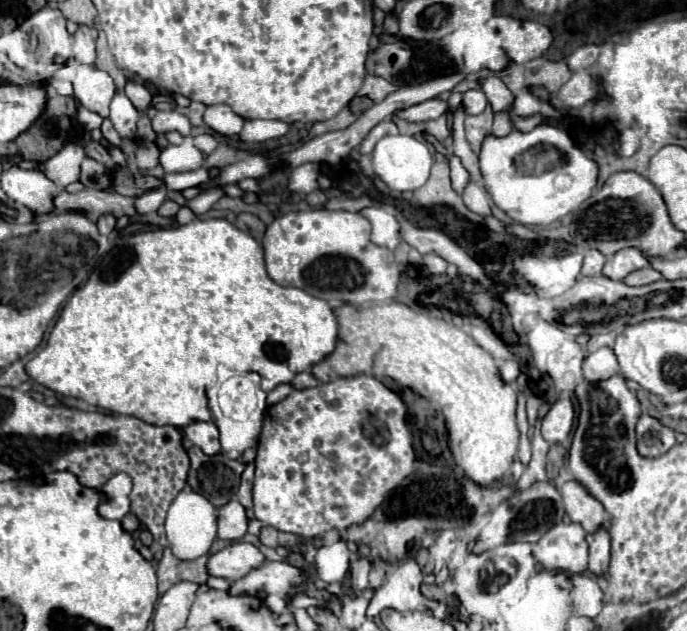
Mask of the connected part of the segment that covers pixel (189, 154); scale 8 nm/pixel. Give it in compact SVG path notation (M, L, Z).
M173 133L169 135L169 147L161 153L161 167L165 169L165 173L191 171L201 167L201 155L191 141Z

